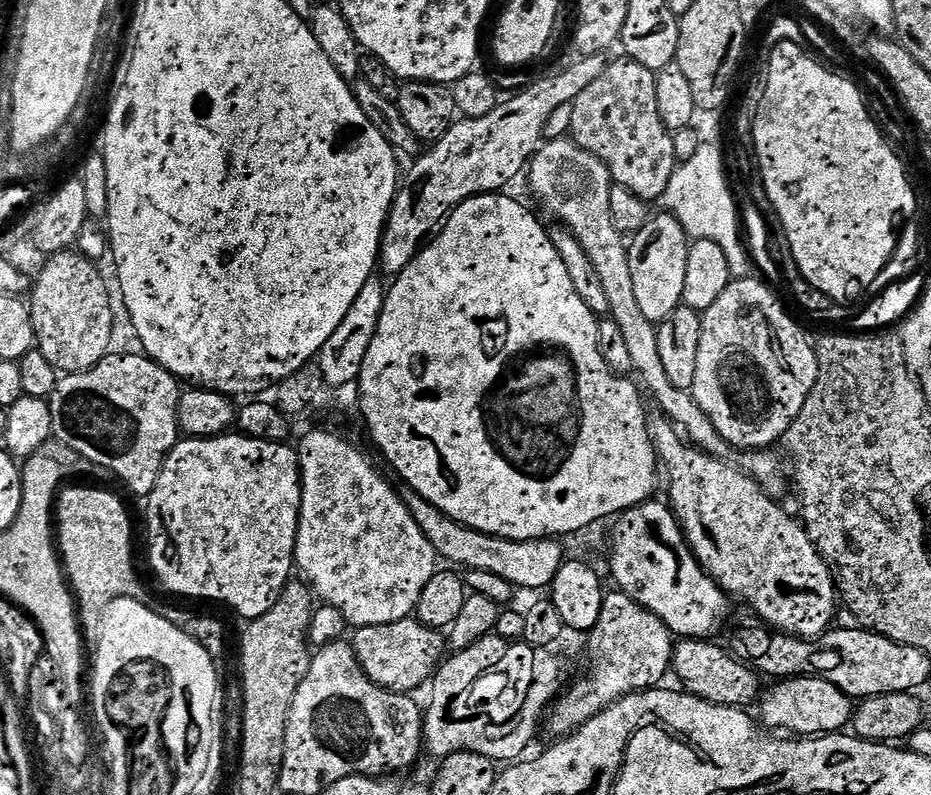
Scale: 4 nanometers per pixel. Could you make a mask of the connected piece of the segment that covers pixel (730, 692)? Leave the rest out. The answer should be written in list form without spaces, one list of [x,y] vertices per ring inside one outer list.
[[[708,638],[681,639],[672,653],[672,668],[680,675],[684,683],[681,685],[693,696],[701,696],[712,704],[748,706],[752,699],[755,701],[761,695],[761,677],[755,667],[737,658],[727,647],[724,648],[719,648],[716,642]]]

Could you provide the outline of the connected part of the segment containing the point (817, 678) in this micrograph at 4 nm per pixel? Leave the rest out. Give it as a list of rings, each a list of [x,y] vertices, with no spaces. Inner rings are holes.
[[[800,674],[792,676],[781,684],[763,693],[759,701],[760,712],[764,715],[763,723],[769,724],[769,729],[785,728],[785,733],[795,734],[800,738],[811,738],[821,734],[836,734],[847,729],[852,723],[854,711],[853,697],[843,692],[838,686],[831,684],[819,674]]]

